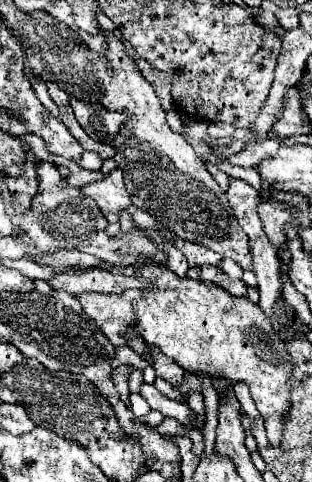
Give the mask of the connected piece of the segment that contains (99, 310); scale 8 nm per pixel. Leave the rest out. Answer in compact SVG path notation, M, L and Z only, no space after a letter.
M125 290L123 294L81 294L77 296L77 300L81 302L81 308L85 310L85 314L101 328L101 332L109 338L109 342L113 346L127 346L127 334L135 333L135 313L131 312L131 302L141 298L143 292L139 290Z

